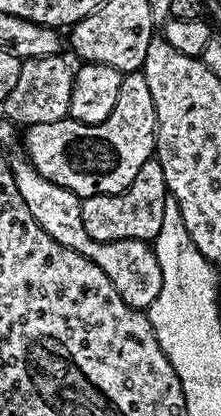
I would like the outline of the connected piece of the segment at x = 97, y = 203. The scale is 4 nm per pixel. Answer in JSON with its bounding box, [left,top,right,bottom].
[82,158,169,244]

